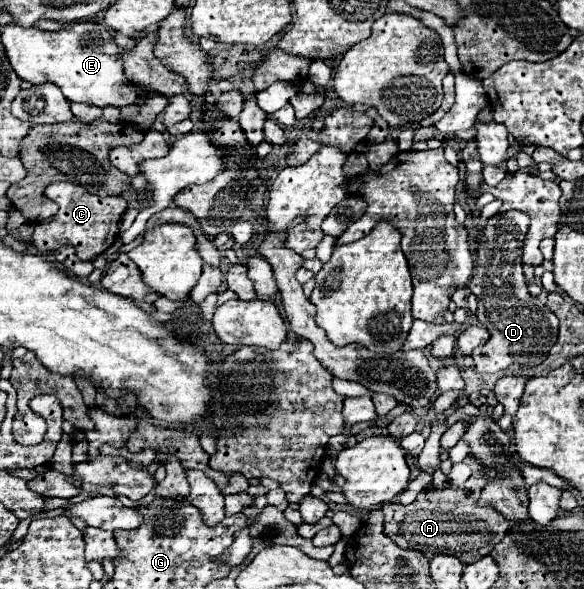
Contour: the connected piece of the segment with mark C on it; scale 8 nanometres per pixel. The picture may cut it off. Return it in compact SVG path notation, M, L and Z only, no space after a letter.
M55 182L45 188L45 196L59 204L59 212L35 226L33 246L37 248L37 252L51 252L65 244L71 244L81 260L93 260L117 240L119 222L123 212L127 210L127 200L123 196L101 198L89 194L83 186L75 186L73 182Z

